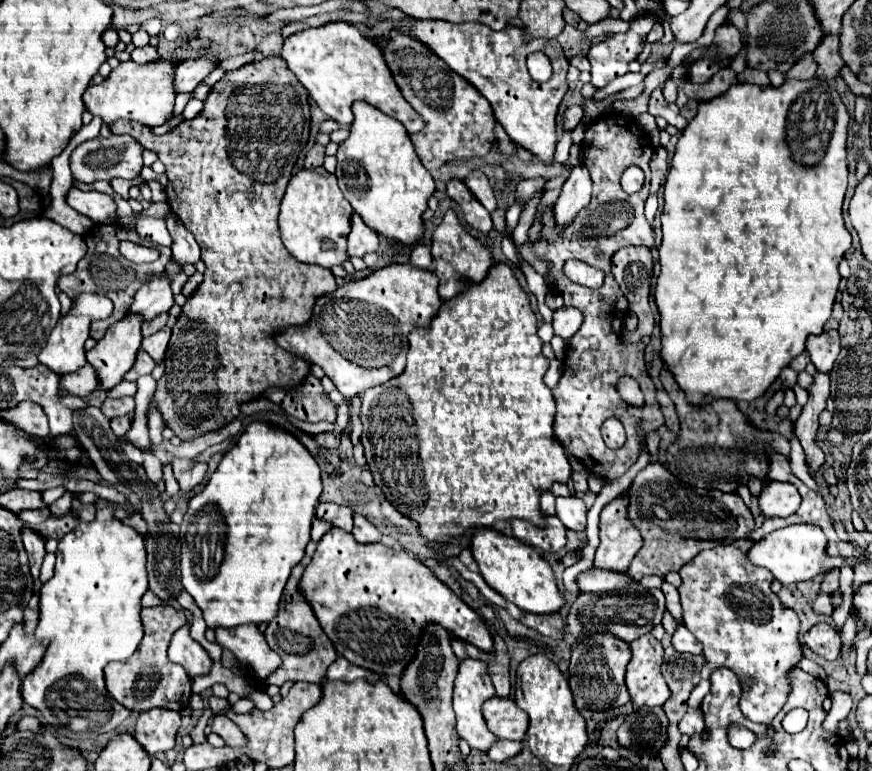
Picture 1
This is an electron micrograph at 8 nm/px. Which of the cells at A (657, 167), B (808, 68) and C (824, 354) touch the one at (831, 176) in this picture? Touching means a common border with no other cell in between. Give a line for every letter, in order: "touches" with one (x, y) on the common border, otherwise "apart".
A: touches (667, 174)
B: touches (800, 79)
C: touches (808, 336)

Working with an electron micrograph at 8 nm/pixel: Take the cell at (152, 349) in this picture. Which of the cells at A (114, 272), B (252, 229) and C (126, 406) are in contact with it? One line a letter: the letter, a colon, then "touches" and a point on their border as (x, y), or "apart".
A: apart
B: touches (167, 345)
C: apart

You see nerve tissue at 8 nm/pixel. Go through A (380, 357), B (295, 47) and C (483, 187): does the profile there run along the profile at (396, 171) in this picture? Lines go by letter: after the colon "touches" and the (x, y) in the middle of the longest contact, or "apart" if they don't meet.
A: apart
B: touches (379, 110)
C: apart

